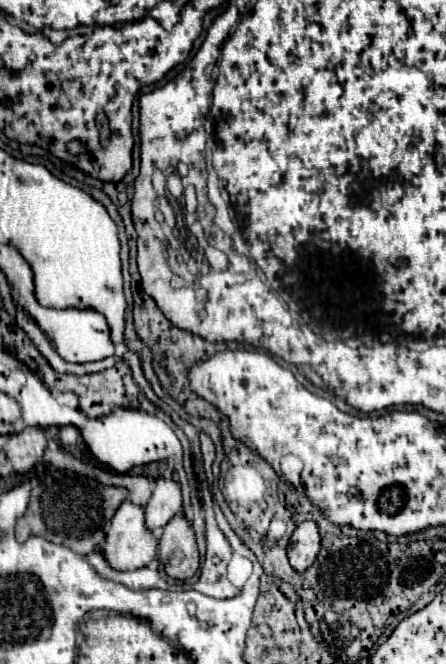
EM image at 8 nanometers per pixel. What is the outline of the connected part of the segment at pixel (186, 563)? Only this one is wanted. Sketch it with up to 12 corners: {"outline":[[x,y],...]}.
{"outline":[[175,516],[157,560],[167,576],[187,580],[199,570],[191,524]]}

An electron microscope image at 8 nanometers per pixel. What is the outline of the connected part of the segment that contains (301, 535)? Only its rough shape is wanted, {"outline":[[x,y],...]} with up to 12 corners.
{"outline":[[311,520],[299,524],[287,548],[289,564],[305,572],[315,562],[321,538]]}

